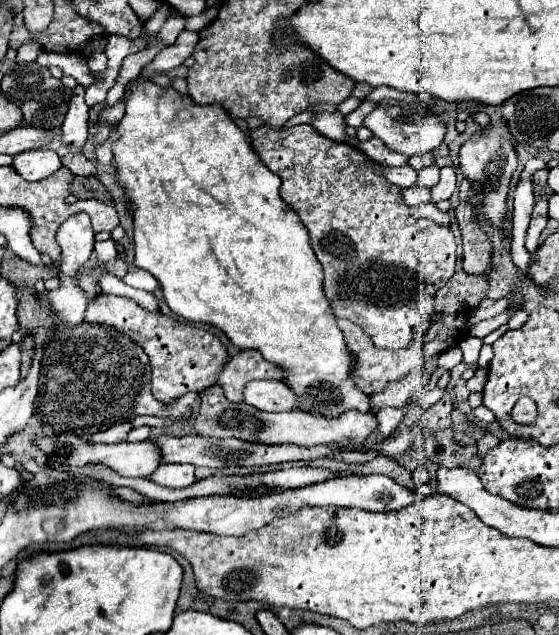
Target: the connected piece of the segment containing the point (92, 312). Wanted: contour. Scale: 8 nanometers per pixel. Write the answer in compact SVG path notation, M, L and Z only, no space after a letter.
M101 293L99 297L89 301L83 321L121 331L123 335L131 337L131 341L135 341L149 355L151 391L161 403L167 403L189 391L203 391L207 387L213 387L225 363L229 361L227 347L221 343L217 335L199 329L195 325L181 323L173 317L163 315L161 311L147 313L141 305L137 305L127 297Z

